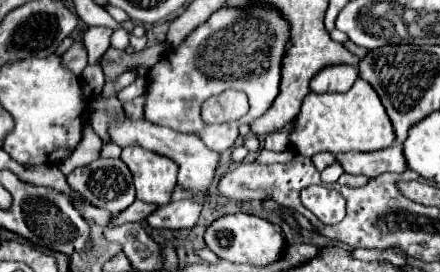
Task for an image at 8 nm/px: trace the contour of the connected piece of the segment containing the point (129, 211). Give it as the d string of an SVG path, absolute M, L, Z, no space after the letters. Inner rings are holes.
M136 200L136 202L132 202L126 210L118 212L118 214L112 218L110 228L118 228L118 226L122 226L122 224L126 224L126 222L142 222L152 210L156 210L156 206L146 204L146 202L142 202L142 200Z

